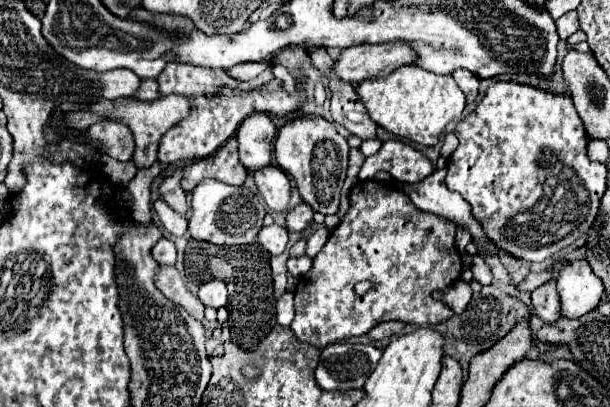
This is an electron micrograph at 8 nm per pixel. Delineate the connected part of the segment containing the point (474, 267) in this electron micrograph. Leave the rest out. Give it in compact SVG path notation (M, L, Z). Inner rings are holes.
M475 258L473 264L471 264L471 272L473 272L473 280L479 282L479 284L491 284L493 280L493 274L489 270L489 266L485 262L481 262L481 258Z

